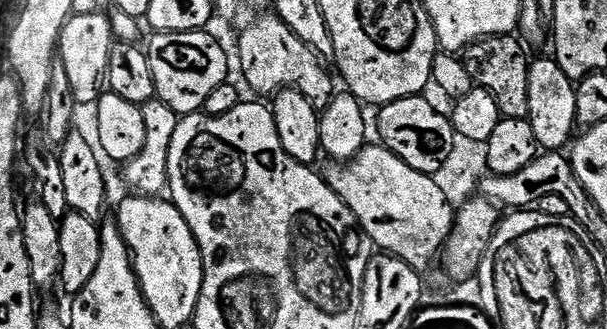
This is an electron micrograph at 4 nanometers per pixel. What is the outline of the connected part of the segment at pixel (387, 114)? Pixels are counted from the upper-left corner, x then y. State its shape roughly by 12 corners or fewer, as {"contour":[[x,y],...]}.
{"contour":[[425,96],[381,106],[378,133],[408,167],[433,175],[454,127]]}

